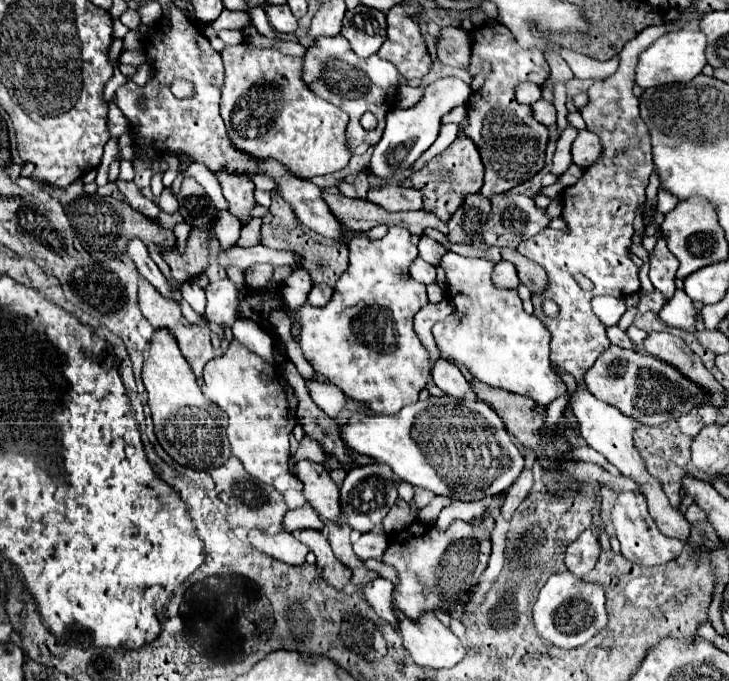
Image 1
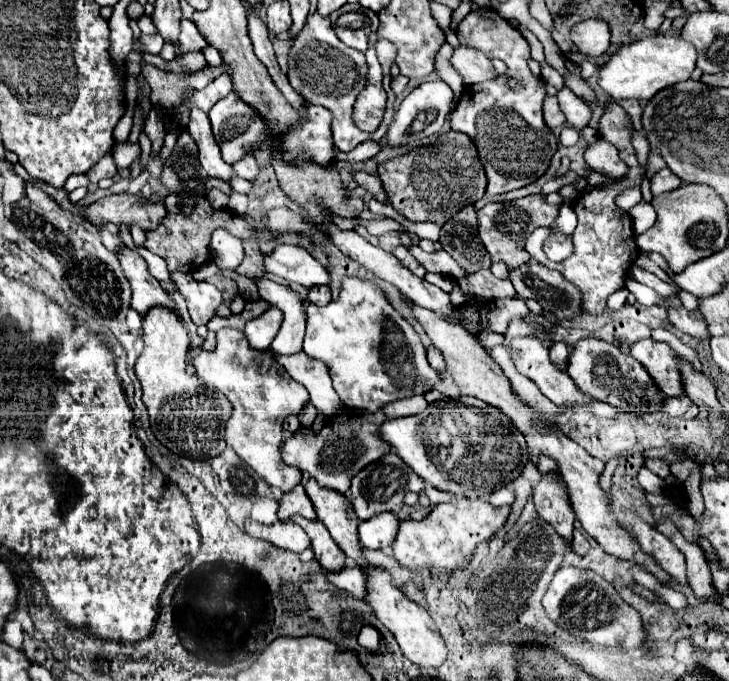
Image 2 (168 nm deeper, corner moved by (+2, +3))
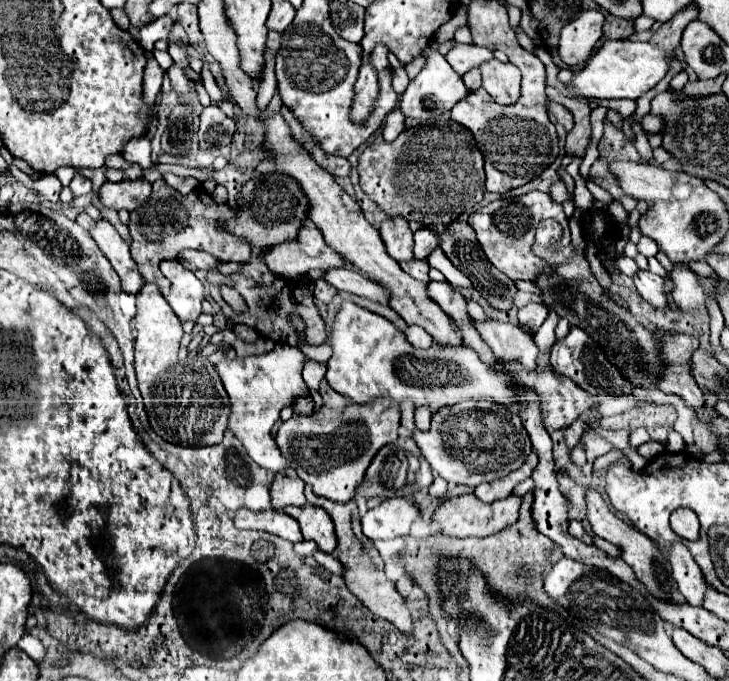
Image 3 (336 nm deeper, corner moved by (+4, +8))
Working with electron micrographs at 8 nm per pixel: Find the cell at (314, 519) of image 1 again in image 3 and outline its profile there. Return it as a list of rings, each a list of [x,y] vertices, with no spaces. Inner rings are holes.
[[[284,468],[274,476],[272,482],[272,508],[282,510],[284,506],[302,506],[306,504],[304,482],[298,478],[294,468]]]

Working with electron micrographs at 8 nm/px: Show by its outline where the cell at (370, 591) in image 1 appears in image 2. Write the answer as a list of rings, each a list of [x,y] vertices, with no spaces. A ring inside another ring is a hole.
[[[344,567],[340,573],[326,573],[328,581],[332,581],[338,589],[344,589],[356,599],[364,599],[368,589],[368,575],[360,567]]]

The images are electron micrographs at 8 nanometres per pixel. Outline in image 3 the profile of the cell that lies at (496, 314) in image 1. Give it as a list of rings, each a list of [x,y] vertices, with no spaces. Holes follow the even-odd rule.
[[[402,216],[396,218],[388,218],[380,224],[378,228],[380,238],[386,246],[386,252],[396,260],[396,262],[404,262],[404,260],[412,260],[412,230],[408,228],[408,222]]]

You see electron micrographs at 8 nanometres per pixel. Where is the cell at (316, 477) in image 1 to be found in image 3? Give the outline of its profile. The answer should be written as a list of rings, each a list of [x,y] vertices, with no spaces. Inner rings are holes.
[[[310,488],[306,490],[306,498],[310,504],[314,506],[320,506],[324,508],[334,526],[336,526],[336,538],[338,538],[338,546],[336,546],[336,556],[338,560],[342,562],[342,568],[344,568],[344,582],[348,586],[348,590],[352,594],[356,594],[362,604],[376,616],[380,618],[386,618],[388,622],[392,622],[400,632],[410,632],[412,628],[412,618],[410,618],[410,612],[404,604],[404,598],[396,592],[394,584],[386,578],[384,574],[384,560],[380,558],[378,550],[372,548],[370,544],[370,550],[368,550],[368,540],[364,538],[362,530],[360,530],[360,516],[358,516],[358,508],[356,508],[356,502],[350,500],[346,504],[334,504],[332,500],[326,500],[326,498],[320,498],[320,496],[314,496],[314,492],[310,492]],[[370,554],[370,556],[368,556]]]

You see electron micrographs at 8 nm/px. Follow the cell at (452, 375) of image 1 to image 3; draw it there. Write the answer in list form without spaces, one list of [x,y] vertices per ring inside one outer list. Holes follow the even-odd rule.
[[[408,326],[404,330],[404,334],[406,334],[406,340],[410,340],[410,344],[414,348],[430,348],[432,342],[434,342],[432,336],[424,328],[420,328],[420,326]]]

